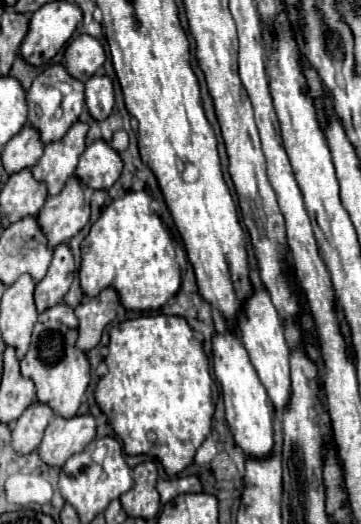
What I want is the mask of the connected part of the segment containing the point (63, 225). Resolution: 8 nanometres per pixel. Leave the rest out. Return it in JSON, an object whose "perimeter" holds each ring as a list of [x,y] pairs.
{"perimeter":[[[69,178],[57,196],[49,196],[37,214],[37,222],[47,238],[49,248],[69,242],[89,222],[89,202],[83,198],[85,188],[79,178]]]}

